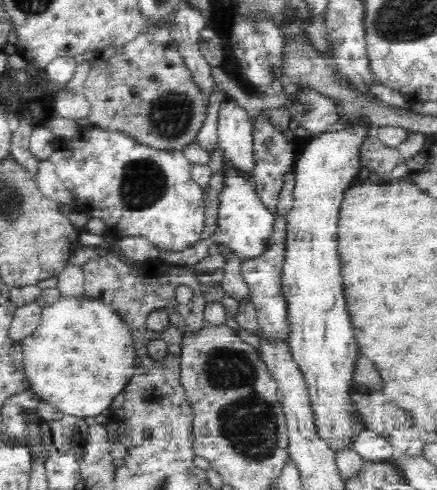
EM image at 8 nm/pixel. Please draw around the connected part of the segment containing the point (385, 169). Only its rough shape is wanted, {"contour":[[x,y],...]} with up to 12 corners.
{"contour":[[375,134],[361,146],[362,168],[384,178],[399,166],[396,148]]}

